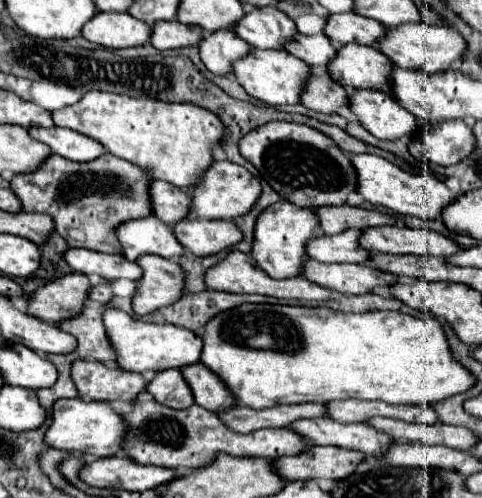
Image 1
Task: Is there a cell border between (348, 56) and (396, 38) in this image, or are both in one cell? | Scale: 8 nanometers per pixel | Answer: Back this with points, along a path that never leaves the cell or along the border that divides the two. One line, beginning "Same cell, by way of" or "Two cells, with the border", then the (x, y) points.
Two cells, with the border (379, 49), (384, 54), (386, 54), (388, 58), (390, 58), (391, 63), (394, 63), (395, 67)

